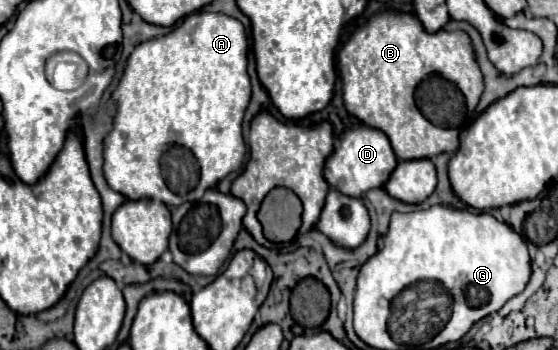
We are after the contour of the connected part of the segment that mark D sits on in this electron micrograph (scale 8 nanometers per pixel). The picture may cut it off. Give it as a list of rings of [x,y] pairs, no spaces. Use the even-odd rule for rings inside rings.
[[[358,125],[345,130],[340,136],[340,146],[326,160],[324,180],[334,190],[338,190],[346,196],[362,198],[368,190],[382,188],[388,182],[388,178],[396,166],[398,166],[398,160],[394,156],[394,150],[390,146],[388,136],[376,128]]]

